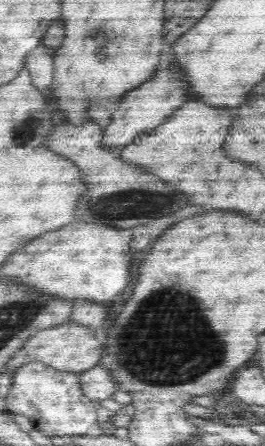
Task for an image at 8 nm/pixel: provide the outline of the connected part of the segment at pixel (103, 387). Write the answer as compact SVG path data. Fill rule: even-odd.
M98 364L82 371L77 380L82 395L93 403L110 399L117 392L117 387L109 380L109 375Z

